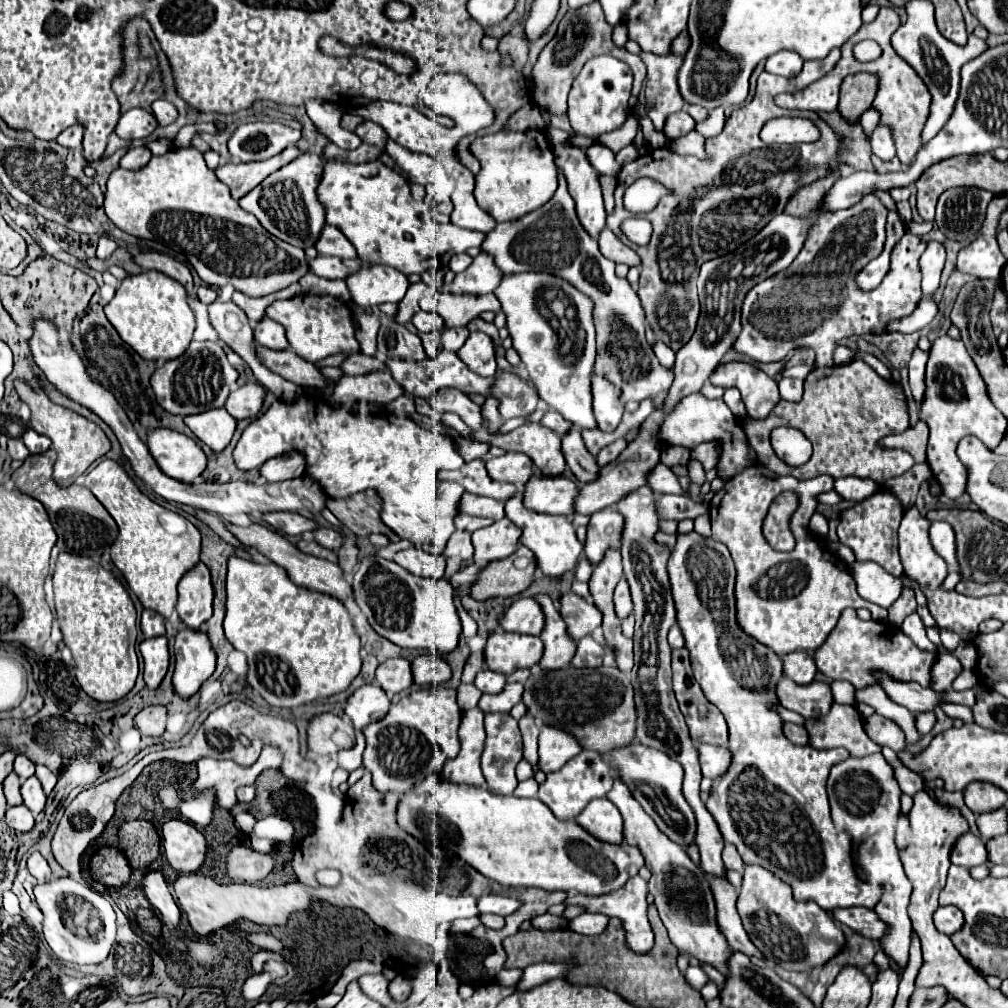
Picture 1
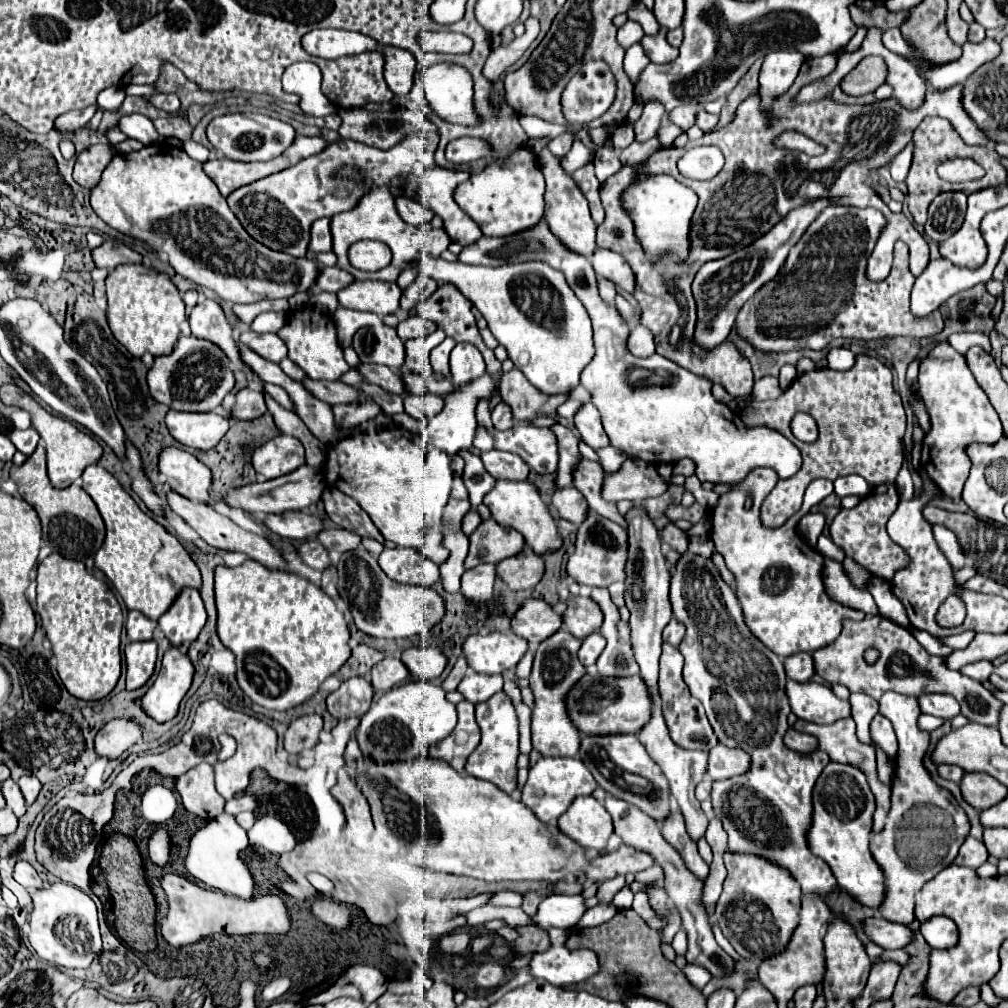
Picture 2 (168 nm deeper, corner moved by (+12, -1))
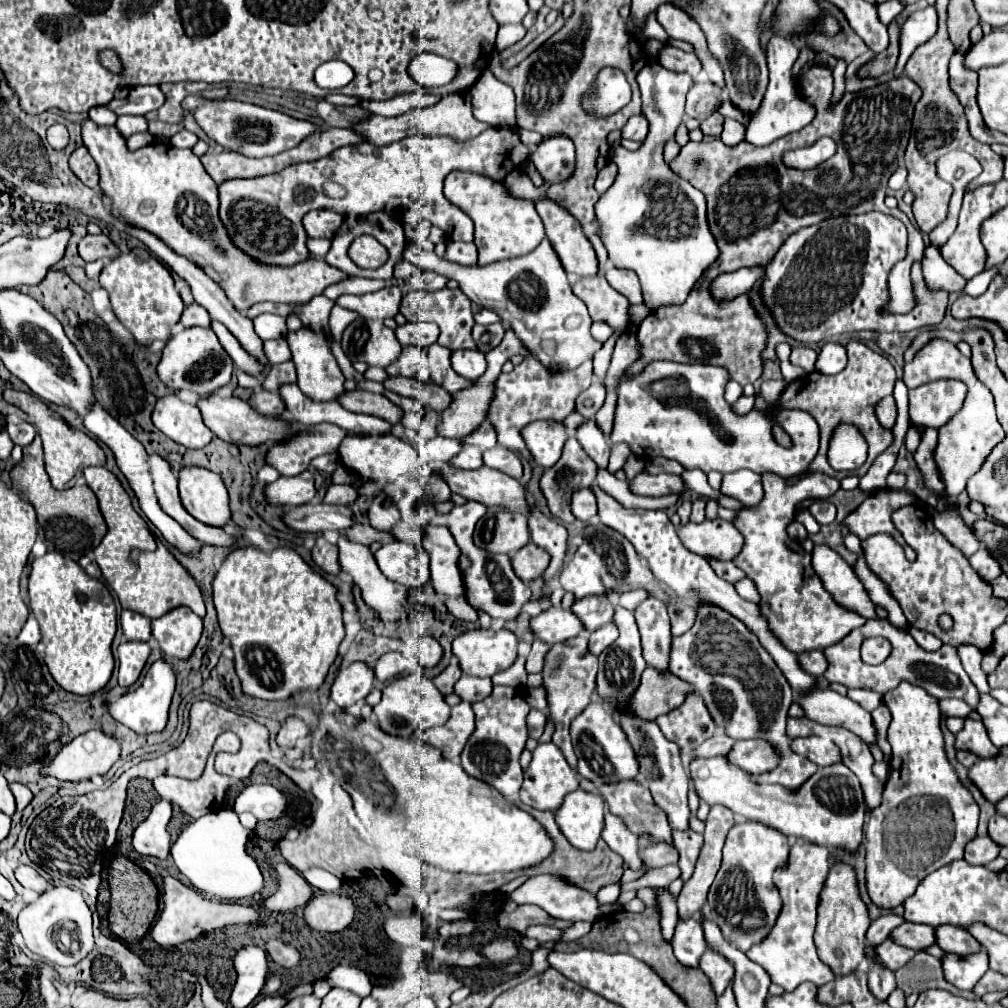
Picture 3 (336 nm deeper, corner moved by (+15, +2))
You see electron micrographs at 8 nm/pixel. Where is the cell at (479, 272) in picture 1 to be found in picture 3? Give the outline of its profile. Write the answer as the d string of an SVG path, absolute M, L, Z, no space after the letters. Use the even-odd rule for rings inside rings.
M440 289L440 291L412 291L406 297L402 297L402 305L400 305L400 313L412 321L428 321L428 323L436 323L440 327L440 339L438 345L448 347L450 351L458 351L458 349L474 349L474 341L472 341L472 327L474 327L474 317L472 317L472 309L470 309L470 301L468 297L464 297L464 293L460 289Z

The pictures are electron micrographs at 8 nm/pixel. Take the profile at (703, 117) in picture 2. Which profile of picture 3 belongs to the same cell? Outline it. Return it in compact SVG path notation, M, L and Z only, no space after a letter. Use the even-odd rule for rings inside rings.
M712 113L712 117L702 121L702 133L708 137L720 137L724 125L724 117L720 113Z

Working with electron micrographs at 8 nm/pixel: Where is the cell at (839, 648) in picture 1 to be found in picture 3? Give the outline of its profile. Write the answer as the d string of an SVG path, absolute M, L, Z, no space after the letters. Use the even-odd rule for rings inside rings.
M868 619L866 625L862 625L860 629L854 629L848 637L844 637L844 641L840 641L840 645L832 645L832 649L824 649L824 653L828 653L828 663L830 663L824 677L830 683L836 681L836 683L842 683L846 687L872 689L872 691L884 695L888 689L894 689L900 681L906 679L908 683L920 685L922 689L932 693L936 699L956 697L956 699L962 699L968 705L972 705L972 709L976 709L976 705L978 705L978 689L972 685L970 677L964 673L964 667L960 663L956 647L942 645L934 653L924 651L912 639L912 635L908 631L894 627L890 621ZM874 635L886 637L892 643L892 653L890 653L888 661L884 661L880 665L866 665L860 657L861 643L868 637L874 637Z

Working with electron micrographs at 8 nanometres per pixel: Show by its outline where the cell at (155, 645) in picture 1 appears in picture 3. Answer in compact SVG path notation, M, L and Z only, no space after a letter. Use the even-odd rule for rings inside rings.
M128 641L118 647L118 661L120 661L120 673L118 673L118 683L120 687L130 687L136 683L140 677L146 661L150 655L148 643L136 643Z

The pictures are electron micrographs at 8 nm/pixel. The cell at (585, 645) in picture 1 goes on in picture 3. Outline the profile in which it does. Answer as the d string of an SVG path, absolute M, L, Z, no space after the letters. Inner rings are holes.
M608 623L608 625L600 627L598 631L590 633L590 649L592 649L592 653L600 655L616 639L618 639L618 627L616 627L616 623Z

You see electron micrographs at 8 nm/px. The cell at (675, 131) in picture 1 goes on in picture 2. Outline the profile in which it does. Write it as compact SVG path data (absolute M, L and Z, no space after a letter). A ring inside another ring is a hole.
M679 106L679 108L671 110L667 116L681 130L687 130L687 128L691 128L695 124L695 106Z

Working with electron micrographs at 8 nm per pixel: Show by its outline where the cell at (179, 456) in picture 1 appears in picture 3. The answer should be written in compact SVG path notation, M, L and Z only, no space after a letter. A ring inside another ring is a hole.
M200 467L178 473L184 509L204 525L226 527L230 523L228 491L216 473Z

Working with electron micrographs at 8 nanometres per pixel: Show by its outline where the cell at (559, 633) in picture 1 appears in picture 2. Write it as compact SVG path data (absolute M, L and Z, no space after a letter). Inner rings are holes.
M559 628L537 646L533 670L529 676L529 688L535 698L535 706L531 710L531 740L533 748L541 756L575 756L579 752L581 736L575 732L575 726L563 712L563 696L567 694L567 688L571 688L571 684L575 684L575 680L585 674L585 668L577 658L579 644L581 640L571 636L565 628Z

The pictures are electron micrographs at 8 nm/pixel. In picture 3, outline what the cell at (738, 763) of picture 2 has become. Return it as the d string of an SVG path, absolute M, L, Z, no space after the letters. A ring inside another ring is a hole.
M764 739L738 741L728 757L732 757L734 765L740 765L740 769L752 773L754 777L776 769L776 765L780 763L780 753L770 741Z

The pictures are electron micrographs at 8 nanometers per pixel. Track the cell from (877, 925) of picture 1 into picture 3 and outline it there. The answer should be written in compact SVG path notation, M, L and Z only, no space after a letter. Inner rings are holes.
M904 921L892 931L892 937L896 937L896 941L900 941L900 945L904 947L924 951L936 943L936 929L932 925L916 925Z

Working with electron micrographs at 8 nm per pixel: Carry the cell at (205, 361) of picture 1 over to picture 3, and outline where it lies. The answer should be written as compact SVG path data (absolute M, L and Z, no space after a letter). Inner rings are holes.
M190 327L174 335L164 351L162 351L162 361L158 365L160 381L164 381L168 387L174 389L186 389L194 391L200 397L214 393L216 389L224 387L230 381L232 375L232 359L228 353L222 349L216 333L206 327Z

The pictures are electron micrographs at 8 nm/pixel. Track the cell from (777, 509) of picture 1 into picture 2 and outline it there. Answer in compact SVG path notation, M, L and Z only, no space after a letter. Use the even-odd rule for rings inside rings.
M859 354L851 370L837 372L831 368L817 368L795 378L791 388L775 400L751 402L741 420L745 426L767 426L783 432L803 454L801 470L789 480L779 480L769 492L761 506L761 522L765 528L779 528L799 508L807 484L815 478L835 480L839 476L859 474L869 484L895 482L901 462L903 448L901 438L905 432L905 410L899 394L891 384L891 370L877 358ZM797 412L805 412L815 418L819 436L815 442L801 442L791 432L791 420Z

